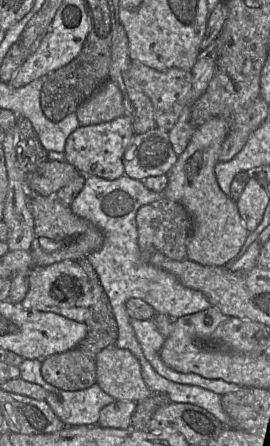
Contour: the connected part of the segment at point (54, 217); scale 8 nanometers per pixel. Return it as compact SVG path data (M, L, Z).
M28 192L28 206L34 217L34 238L31 255L34 266L47 266L64 259L79 261L99 250L104 241L103 233L90 221L76 215L69 205L63 204L55 195L43 196Z

